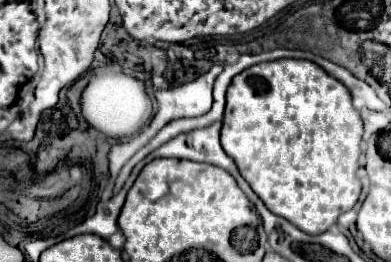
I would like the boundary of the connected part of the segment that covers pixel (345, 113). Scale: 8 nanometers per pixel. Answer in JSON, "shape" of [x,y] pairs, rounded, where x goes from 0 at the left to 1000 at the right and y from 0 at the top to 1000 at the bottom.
{"shape":[[[788,229],[670,237],[614,275],[578,359],[568,473],[568,565],[604,618],[624,687],[675,763],[680,794],[726,824],[788,893],[834,885],[875,809],[890,809],[921,756],[910,679],[926,542],[926,450],[905,420],[890,336]]]}

